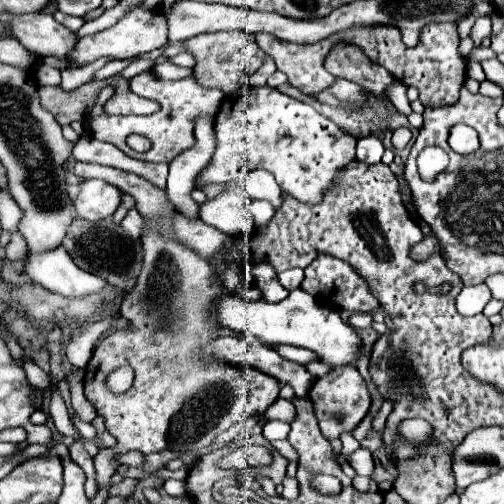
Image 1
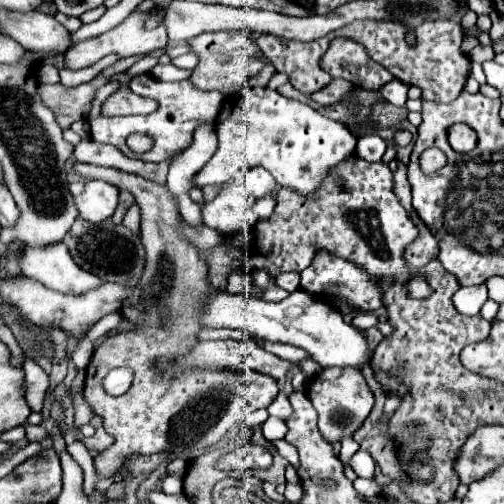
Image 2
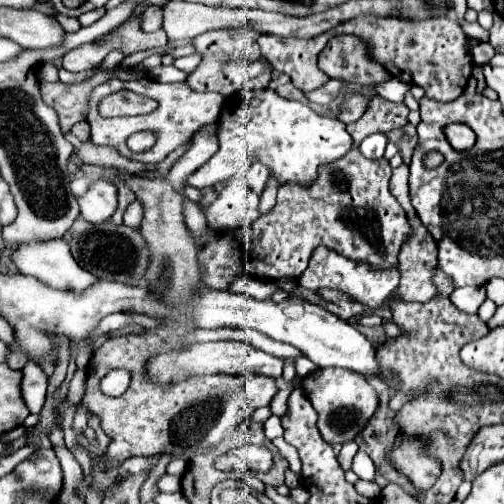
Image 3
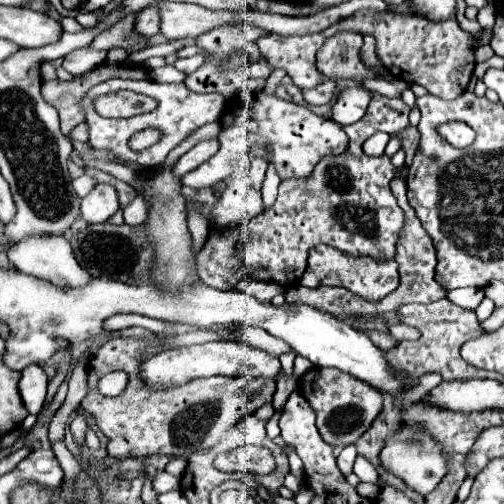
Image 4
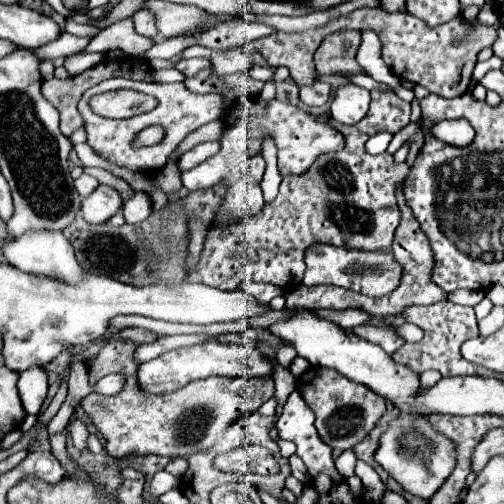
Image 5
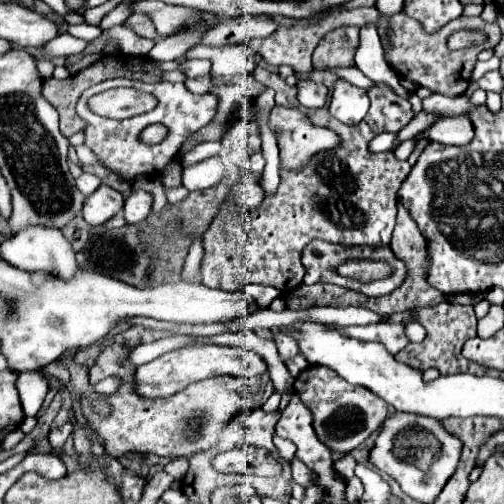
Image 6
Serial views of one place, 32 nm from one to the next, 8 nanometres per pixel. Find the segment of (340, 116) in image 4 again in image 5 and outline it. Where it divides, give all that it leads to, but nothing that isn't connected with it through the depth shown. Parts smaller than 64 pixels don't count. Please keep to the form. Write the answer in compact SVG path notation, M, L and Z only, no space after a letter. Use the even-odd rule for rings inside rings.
M342 84L336 88L332 106L330 106L330 116L342 124L356 124L360 122L370 104L370 92L364 88L356 88L352 84Z

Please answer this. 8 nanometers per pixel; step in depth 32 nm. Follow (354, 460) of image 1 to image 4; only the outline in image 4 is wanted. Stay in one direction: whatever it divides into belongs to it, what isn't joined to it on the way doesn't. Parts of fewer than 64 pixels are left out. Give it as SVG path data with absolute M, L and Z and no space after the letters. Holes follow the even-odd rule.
M362 456L356 458L356 462L354 462L354 474L356 474L362 482L376 484L378 490L382 490L380 482L378 482L378 472L376 472L376 468L374 468L366 458L362 458Z

